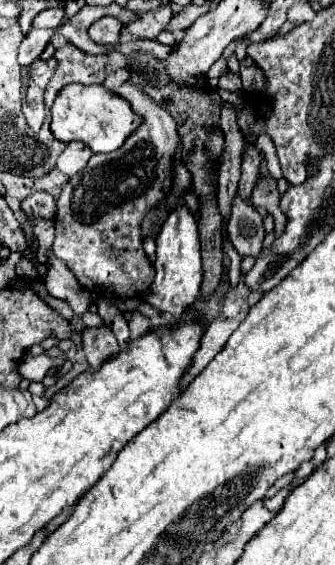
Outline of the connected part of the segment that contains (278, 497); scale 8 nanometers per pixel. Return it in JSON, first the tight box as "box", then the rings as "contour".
{"box":[262,483,296,511],"contour":[[[294,483],[288,487],[288,489],[282,489],[282,493],[276,493],[272,499],[262,499],[262,505],[268,509],[268,511],[278,511],[282,505],[284,505],[284,499],[286,499],[286,493],[296,487]]]}

